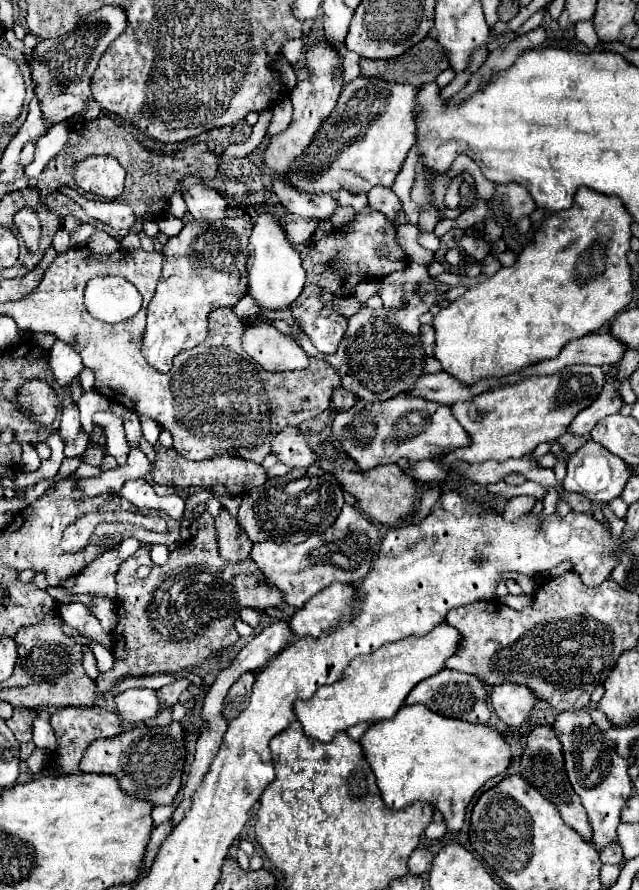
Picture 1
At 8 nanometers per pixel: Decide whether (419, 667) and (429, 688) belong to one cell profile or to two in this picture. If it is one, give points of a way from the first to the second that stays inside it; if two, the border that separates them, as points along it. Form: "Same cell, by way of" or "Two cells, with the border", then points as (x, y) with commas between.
Two cells, with the border (405, 704), (406, 697), (412, 692), (412, 689), (416, 688), (416, 685), (420, 684), (420, 681), (436, 675), (436, 673), (445, 668)

